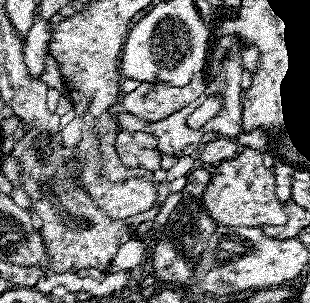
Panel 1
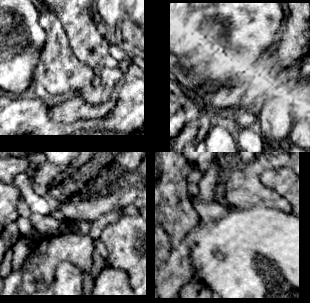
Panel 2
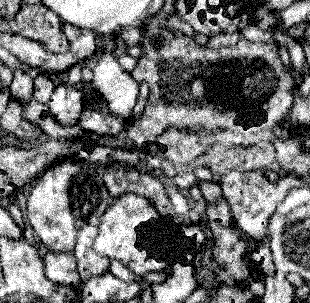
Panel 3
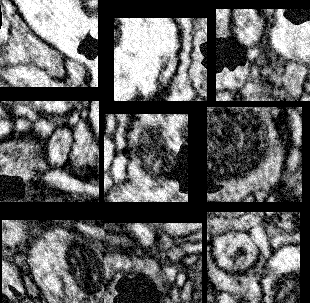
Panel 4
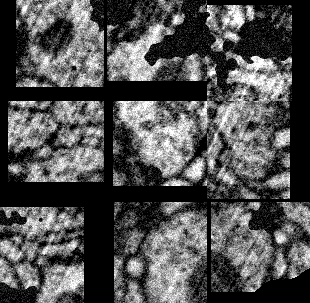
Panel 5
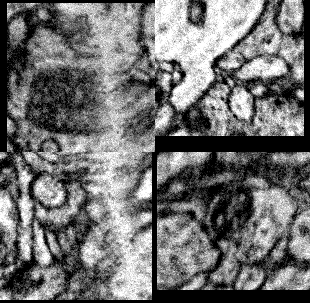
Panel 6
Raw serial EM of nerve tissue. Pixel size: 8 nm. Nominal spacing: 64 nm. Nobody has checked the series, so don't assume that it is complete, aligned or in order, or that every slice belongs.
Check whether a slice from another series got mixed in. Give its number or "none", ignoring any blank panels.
5

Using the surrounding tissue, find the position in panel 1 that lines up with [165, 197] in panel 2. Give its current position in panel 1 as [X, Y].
[64, 246]

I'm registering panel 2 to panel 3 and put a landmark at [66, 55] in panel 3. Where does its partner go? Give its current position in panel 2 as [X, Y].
[261, 171]

